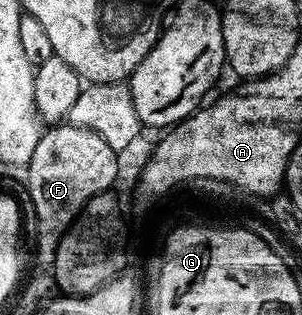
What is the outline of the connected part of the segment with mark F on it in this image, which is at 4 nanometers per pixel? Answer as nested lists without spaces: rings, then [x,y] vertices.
[[[69,121],[59,122],[57,125],[50,125],[45,128],[36,141],[36,149],[32,149],[32,157],[24,168],[24,182],[28,193],[32,197],[32,205],[36,209],[38,218],[38,251],[46,258],[46,261],[53,260],[54,252],[58,250],[58,243],[62,236],[71,230],[72,224],[81,215],[86,202],[97,195],[107,194],[111,190],[110,186],[118,179],[118,159],[119,152],[114,151],[108,141],[95,131],[90,131],[87,127],[77,127]]]

